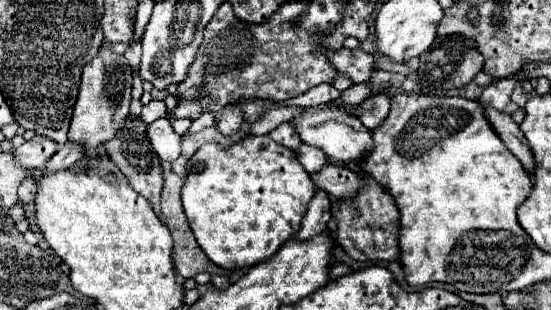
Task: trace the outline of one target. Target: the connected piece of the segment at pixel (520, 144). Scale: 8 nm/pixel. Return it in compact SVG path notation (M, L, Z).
M485 108L485 114L487 114L491 126L495 128L495 132L499 134L499 138L519 158L519 162L523 164L523 168L533 178L533 174L535 174L535 160L533 160L531 148L527 146L527 140L523 138L523 132L521 132L519 124L515 124L509 114L499 112L499 110L493 110L493 108Z

